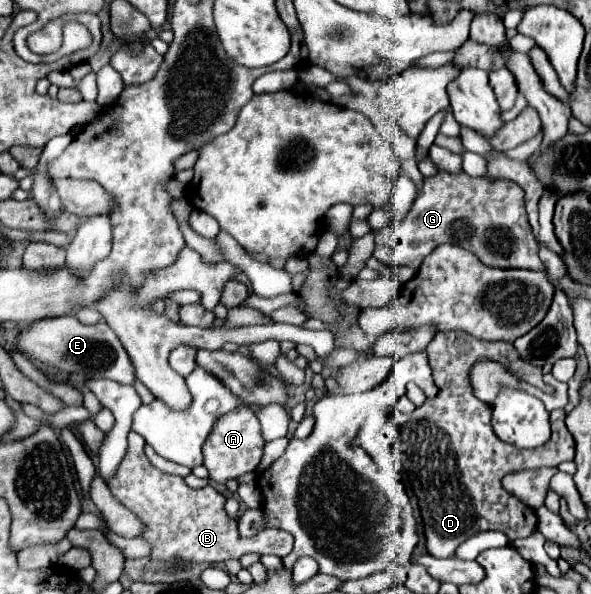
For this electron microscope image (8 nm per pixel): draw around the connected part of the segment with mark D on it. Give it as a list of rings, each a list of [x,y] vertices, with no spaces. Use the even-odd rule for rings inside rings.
[[[437,332],[427,346],[427,354],[439,394],[425,400],[425,404],[415,408],[411,414],[393,416],[399,430],[395,456],[401,460],[411,488],[419,498],[427,550],[435,558],[451,558],[459,544],[485,530],[501,530],[509,536],[509,542],[527,538],[537,528],[535,510],[529,510],[519,498],[505,492],[501,478],[507,472],[559,466],[565,460],[573,460],[575,440],[565,426],[566,412],[563,409],[550,412],[553,436],[547,444],[535,450],[513,448],[495,436],[491,428],[491,408],[473,396],[467,378],[469,370],[475,360],[487,356],[505,364],[511,362],[511,370],[523,376],[527,382],[543,384],[541,368],[521,360],[511,342],[477,340],[467,332]]]

